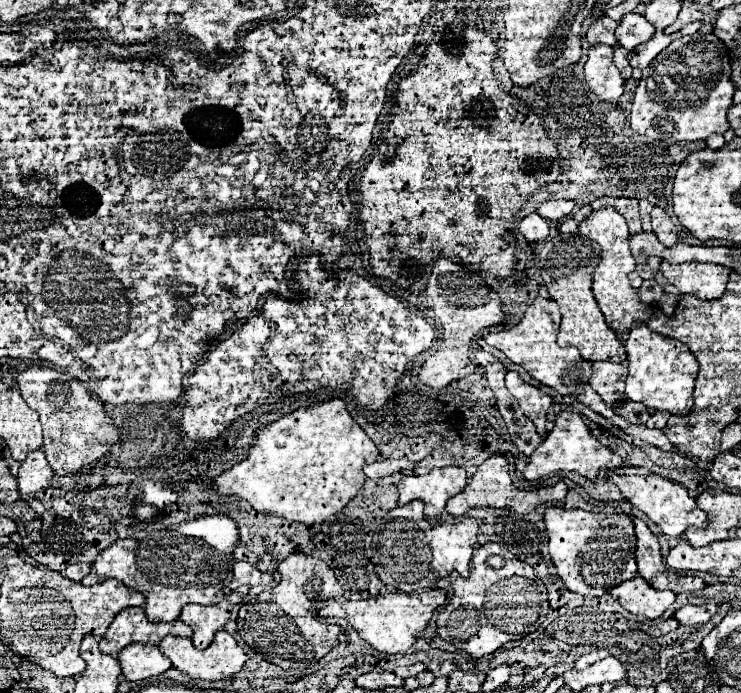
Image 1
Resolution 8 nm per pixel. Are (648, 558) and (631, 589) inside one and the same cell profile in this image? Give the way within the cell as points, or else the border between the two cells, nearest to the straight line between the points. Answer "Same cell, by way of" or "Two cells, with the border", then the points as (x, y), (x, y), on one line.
Two cells, with the border (637, 575), (644, 578), (650, 586), (658, 590), (671, 590), (677, 595)

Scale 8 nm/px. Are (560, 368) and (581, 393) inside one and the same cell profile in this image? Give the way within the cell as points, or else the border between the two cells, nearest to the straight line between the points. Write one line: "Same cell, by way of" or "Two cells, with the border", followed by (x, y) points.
Same cell, by way of (572, 375)

